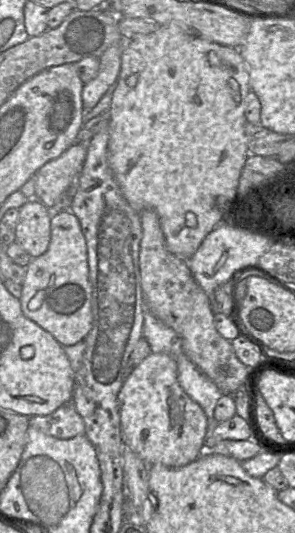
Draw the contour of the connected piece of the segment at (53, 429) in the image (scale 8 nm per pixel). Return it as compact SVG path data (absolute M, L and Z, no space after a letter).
M72 402L45 416L29 417L29 426L59 439L85 434L85 424Z

